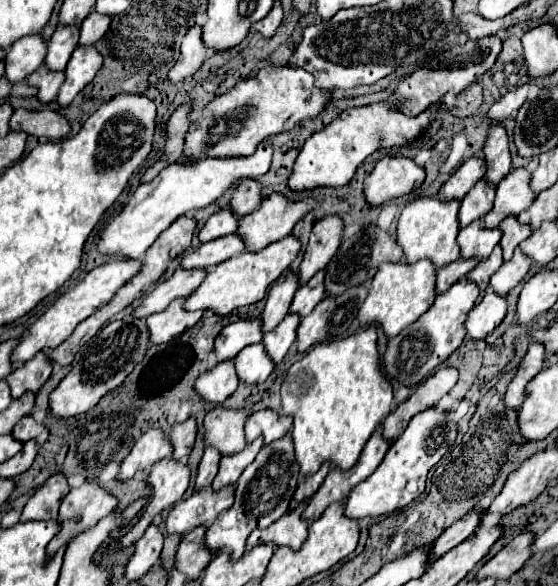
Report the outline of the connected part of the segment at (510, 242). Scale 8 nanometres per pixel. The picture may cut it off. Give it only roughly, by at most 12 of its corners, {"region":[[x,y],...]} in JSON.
{"region":[[507,216],[499,228],[503,260],[531,234],[517,216]]}

